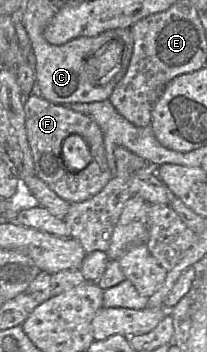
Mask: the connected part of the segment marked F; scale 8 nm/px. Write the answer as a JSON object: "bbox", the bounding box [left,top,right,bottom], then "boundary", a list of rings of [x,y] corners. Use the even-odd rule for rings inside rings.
{"bbox":[23,93,113,203],"boundary":[[[38,93],[25,97],[23,105],[26,134],[35,174],[69,203],[82,202],[98,194],[113,177],[106,158],[104,136],[99,125],[91,117],[74,111],[69,106],[49,102]],[[71,134],[78,134],[85,139],[92,156],[89,165],[78,172],[69,170],[62,157],[62,143]]]}

